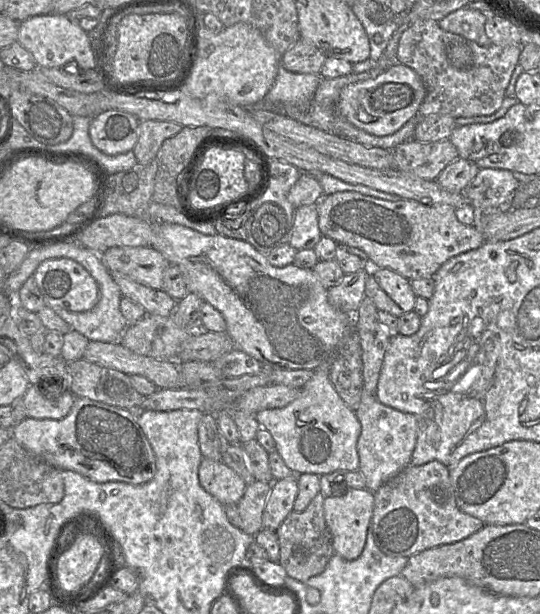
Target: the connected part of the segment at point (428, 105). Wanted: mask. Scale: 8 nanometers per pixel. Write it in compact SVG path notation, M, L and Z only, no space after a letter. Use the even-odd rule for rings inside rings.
M418 20L402 33L396 62L413 69L422 79L426 95L419 117L443 114L456 118L488 116L496 112L505 96L516 65L521 45L480 46L461 35L442 29L438 21Z

